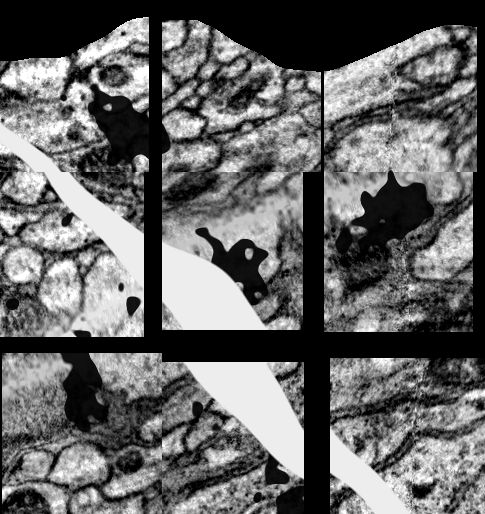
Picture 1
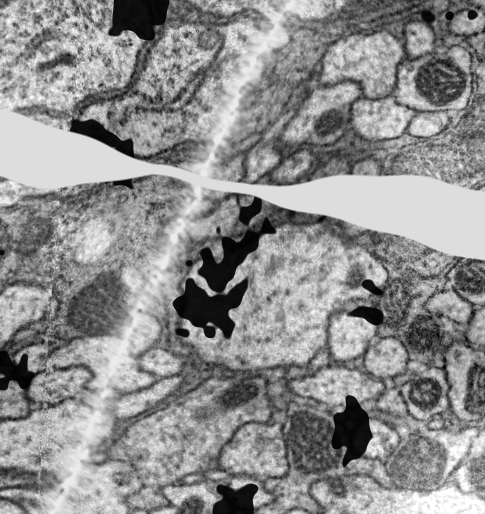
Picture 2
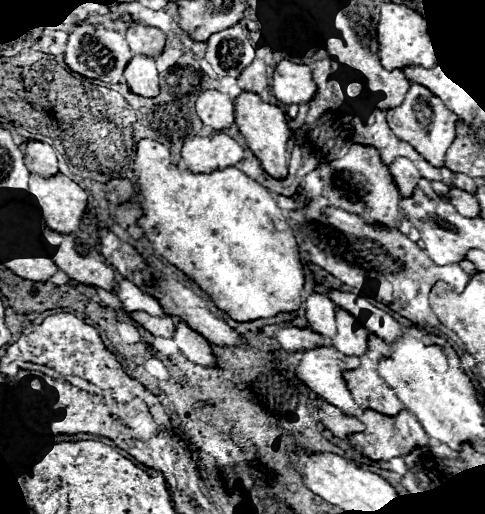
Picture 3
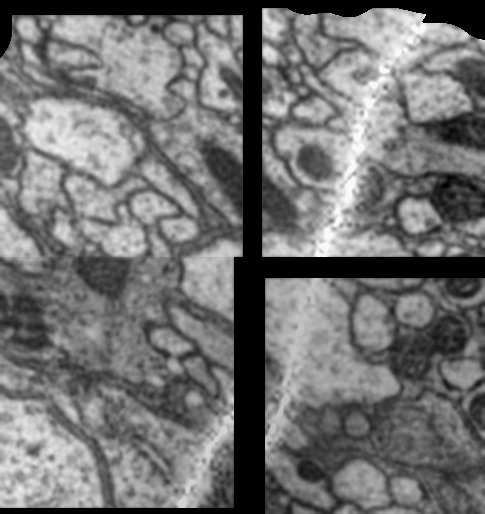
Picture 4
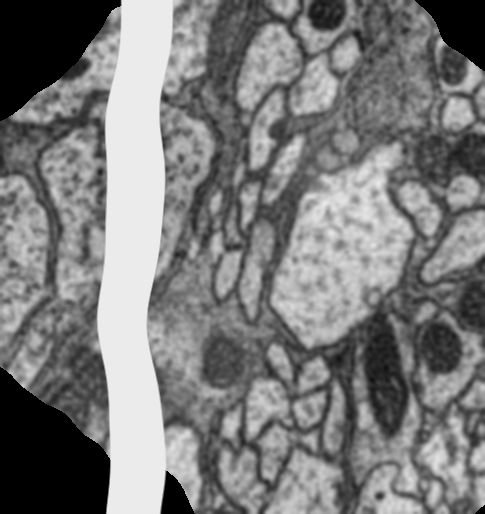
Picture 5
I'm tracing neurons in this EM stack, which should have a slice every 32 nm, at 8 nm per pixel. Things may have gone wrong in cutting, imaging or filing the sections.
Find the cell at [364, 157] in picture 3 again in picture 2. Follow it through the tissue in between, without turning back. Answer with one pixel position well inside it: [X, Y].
[257, 449]

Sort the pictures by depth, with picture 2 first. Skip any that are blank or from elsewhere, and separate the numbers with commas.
2, 1, 4, 3, 5

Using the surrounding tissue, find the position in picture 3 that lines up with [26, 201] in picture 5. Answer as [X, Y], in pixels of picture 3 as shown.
[70, 455]

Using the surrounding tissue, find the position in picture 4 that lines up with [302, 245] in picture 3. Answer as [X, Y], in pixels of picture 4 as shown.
[266, 223]

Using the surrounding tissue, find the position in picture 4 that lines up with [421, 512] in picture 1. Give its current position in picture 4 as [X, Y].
[28, 471]

